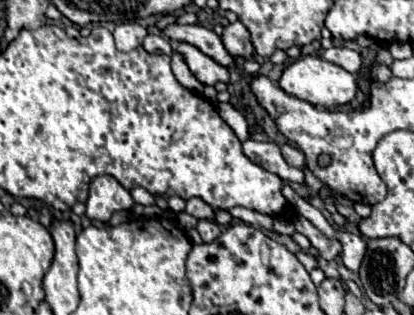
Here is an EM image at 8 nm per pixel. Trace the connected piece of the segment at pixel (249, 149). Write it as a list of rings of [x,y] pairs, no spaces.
[[[244,140],[242,152],[258,166],[262,166],[268,172],[278,174],[286,182],[304,182],[304,172],[300,168],[292,168],[286,164],[286,160],[280,154],[280,148],[272,142],[256,142],[256,140]]]

